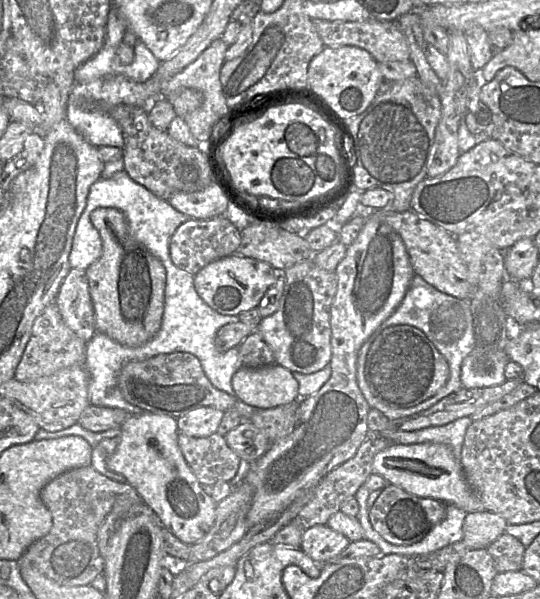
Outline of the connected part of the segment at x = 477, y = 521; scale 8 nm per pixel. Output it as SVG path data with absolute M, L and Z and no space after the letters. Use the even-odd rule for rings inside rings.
M488 510L467 513L463 523L462 541L469 549L487 549L505 533L506 520Z

